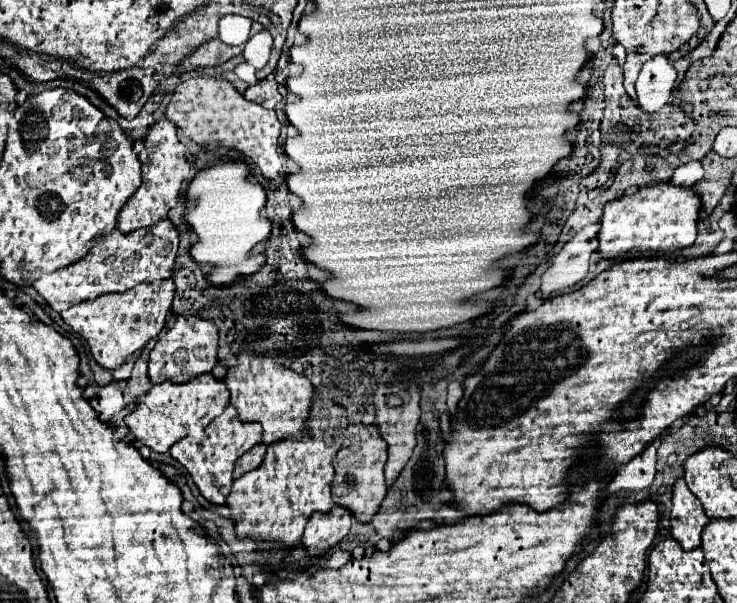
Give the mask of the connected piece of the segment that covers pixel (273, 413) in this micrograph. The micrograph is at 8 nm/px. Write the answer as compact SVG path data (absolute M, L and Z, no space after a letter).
M240 350L236 356L236 366L226 372L224 384L230 390L230 404L236 406L240 420L262 424L264 444L288 436L300 436L304 432L304 420L308 418L312 400L312 384L304 374L282 366L270 354Z

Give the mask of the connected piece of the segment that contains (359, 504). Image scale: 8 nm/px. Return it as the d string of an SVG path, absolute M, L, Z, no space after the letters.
M374 424L360 426L356 438L352 438L350 446L342 448L334 462L334 482L332 482L332 496L338 506L348 508L360 522L370 522L372 516L378 512L384 496L386 496L386 480L384 480L384 466L388 458L388 444L380 436Z

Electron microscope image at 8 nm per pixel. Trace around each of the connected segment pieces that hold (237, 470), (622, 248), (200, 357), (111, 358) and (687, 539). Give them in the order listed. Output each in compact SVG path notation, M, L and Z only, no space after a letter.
M260 442L260 444L252 446L246 454L242 454L236 460L236 466L234 466L234 478L238 478L240 474L246 474L248 470L254 470L256 466L260 466L260 462L264 458L264 452L266 452L266 446Z
M658 182L656 186L644 186L636 194L616 198L604 206L604 216L600 220L598 232L598 252L602 258L618 258L626 252L674 252L692 246L696 240L696 222L700 212L700 198L690 188L674 186L670 182Z
M178 316L174 326L162 336L154 350L150 352L150 380L152 384L174 380L184 382L188 378L194 378L198 374L210 372L214 364L218 362L218 328L212 320L198 318L198 316Z
M164 278L160 282L140 282L124 294L102 294L96 300L72 304L70 308L62 310L60 316L74 332L86 338L94 360L100 366L114 370L162 330L174 298L174 290L176 286L172 278Z
M678 478L672 492L672 512L670 512L670 534L684 546L692 550L700 546L702 526L708 522L704 508L698 498L688 490L684 478Z

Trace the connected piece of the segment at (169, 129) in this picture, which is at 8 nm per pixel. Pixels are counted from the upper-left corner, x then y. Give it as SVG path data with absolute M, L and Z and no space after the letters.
M160 118L154 126L150 126L148 136L144 138L144 148L140 152L142 162L142 184L128 198L124 208L118 214L118 228L122 232L132 232L144 226L152 226L166 218L168 210L178 204L178 194L182 182L194 176L194 168L186 158L186 146L176 138L176 124L168 118Z

